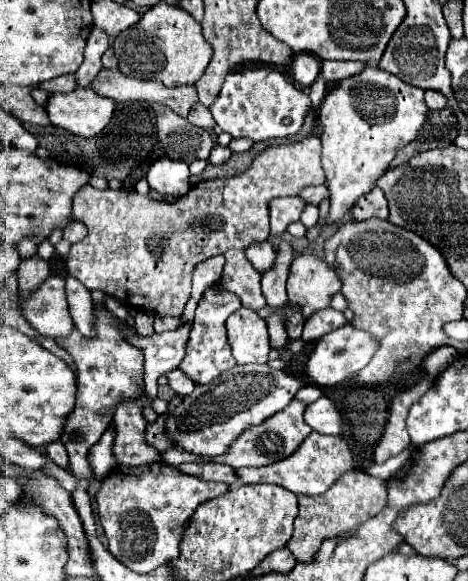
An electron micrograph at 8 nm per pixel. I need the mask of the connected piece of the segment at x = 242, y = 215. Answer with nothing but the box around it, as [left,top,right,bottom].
[67,136,325,316]

